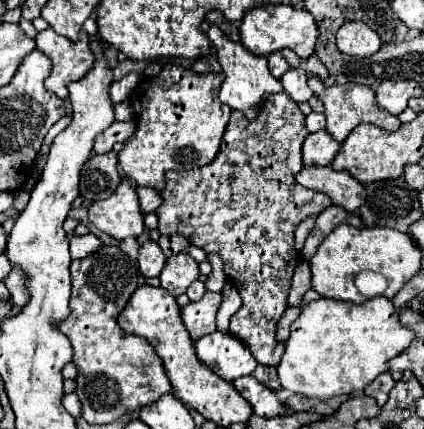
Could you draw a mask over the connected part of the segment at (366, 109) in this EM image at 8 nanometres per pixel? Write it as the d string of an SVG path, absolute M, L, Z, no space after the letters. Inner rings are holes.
M312 78L308 80L308 86L312 88L312 92L322 100L324 104L324 114L326 114L326 130L330 132L330 136L334 136L334 140L338 142L344 142L346 136L358 126L358 124L376 124L380 126L382 130L388 130L388 132L394 132L400 128L400 120L392 114L388 114L386 110L382 110L376 102L376 94L372 88L368 86L362 86L362 84L336 84L336 86L330 86L326 88L320 80Z

